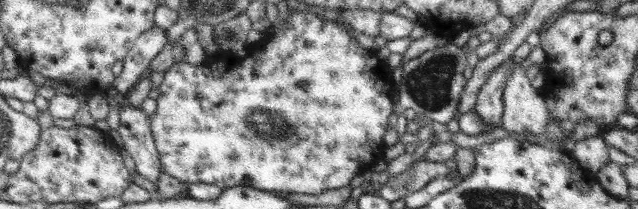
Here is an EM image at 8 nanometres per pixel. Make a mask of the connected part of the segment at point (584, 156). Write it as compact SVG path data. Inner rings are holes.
M600 134L573 141L569 152L591 175L598 173L606 163L610 162L608 145L601 138Z

